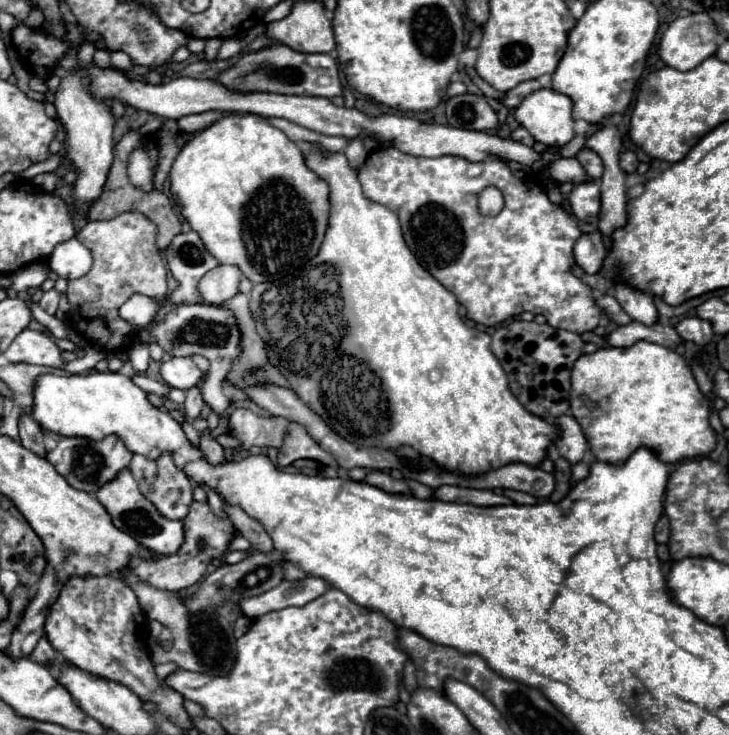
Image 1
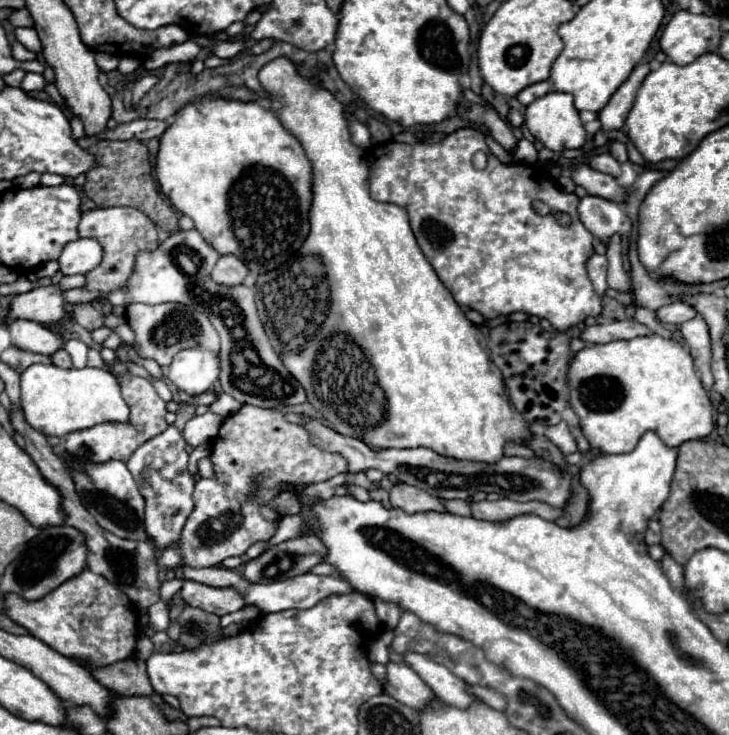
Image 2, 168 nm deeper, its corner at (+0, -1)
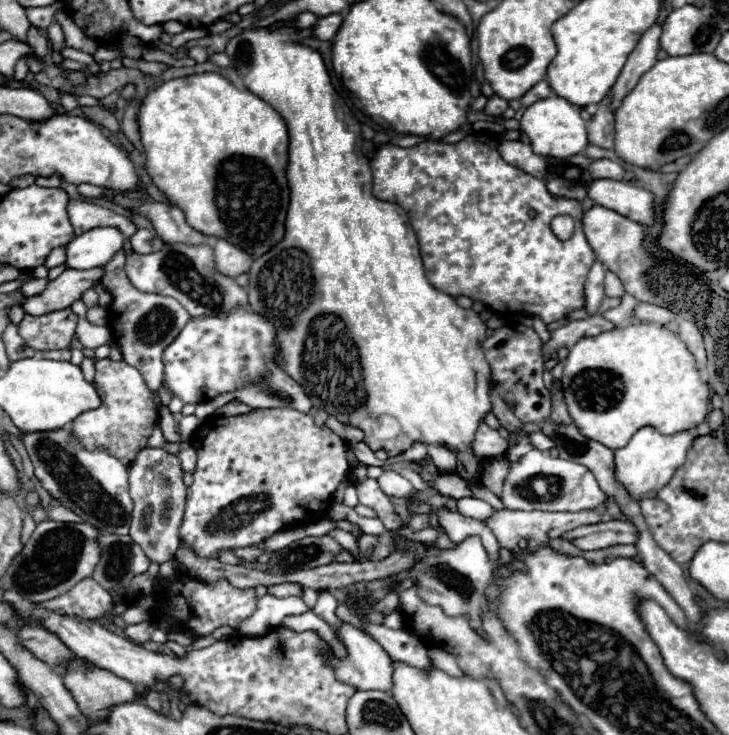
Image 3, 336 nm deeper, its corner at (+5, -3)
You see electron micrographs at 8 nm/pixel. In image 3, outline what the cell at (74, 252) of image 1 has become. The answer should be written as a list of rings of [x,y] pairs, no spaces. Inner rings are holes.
[[[94,228],[66,246],[66,268],[88,270],[106,266],[122,246],[124,236],[116,228]]]

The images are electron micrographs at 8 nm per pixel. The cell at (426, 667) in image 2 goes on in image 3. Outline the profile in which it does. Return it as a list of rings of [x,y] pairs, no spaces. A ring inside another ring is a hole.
[[[366,624],[366,632],[388,652],[394,662],[404,662],[412,668],[428,672],[432,668],[432,660],[428,656],[426,644],[410,634],[406,628],[390,630],[386,626]]]

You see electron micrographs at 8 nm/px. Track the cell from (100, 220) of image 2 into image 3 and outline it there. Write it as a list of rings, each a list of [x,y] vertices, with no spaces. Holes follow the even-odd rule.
[[[70,202],[68,204],[68,216],[70,216],[70,222],[72,222],[76,234],[84,234],[92,228],[112,226],[124,234],[126,246],[130,246],[130,238],[136,232],[136,226],[132,224],[130,218],[116,214],[108,208],[102,208],[98,204],[92,204],[92,202]]]

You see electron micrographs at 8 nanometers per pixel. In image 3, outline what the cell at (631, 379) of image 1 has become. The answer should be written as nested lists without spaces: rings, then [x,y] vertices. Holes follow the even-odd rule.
[[[632,324],[582,338],[566,358],[562,388],[576,428],[586,438],[596,440],[610,450],[624,448],[634,432],[644,426],[652,426],[666,436],[692,430],[700,426],[710,412],[710,388],[700,380],[694,356],[690,356],[690,350],[682,344],[678,334],[656,324]]]

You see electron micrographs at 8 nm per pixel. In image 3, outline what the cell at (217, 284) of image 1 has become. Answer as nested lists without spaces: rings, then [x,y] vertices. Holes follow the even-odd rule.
[[[218,240],[214,244],[214,260],[216,260],[218,272],[222,272],[222,276],[230,276],[230,278],[236,278],[236,276],[248,272],[252,266],[250,254],[242,252],[240,248],[232,246],[226,240]]]

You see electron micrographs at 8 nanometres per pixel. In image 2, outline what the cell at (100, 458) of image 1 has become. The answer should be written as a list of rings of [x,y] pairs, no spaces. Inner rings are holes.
[[[111,362],[107,366],[109,366],[109,372],[117,378],[121,394],[123,394],[131,414],[129,414],[129,422],[101,422],[101,424],[95,424],[93,428],[67,434],[67,438],[63,442],[63,450],[67,450],[73,456],[79,456],[83,462],[107,462],[107,460],[127,462],[129,456],[143,442],[155,438],[157,434],[161,434],[167,428],[165,402],[159,398],[153,384],[141,376],[131,374],[123,362]]]

